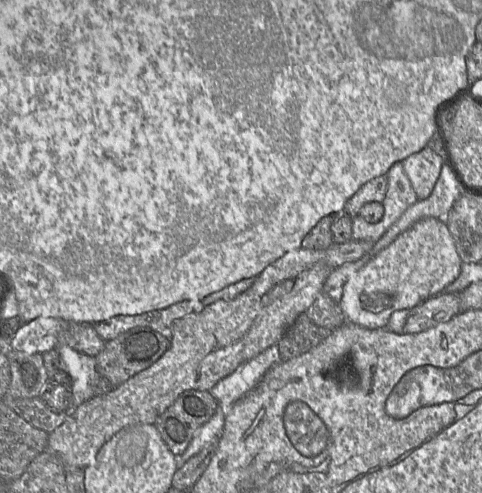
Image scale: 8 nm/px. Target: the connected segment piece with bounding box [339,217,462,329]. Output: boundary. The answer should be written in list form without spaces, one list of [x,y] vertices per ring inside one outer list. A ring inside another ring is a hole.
[[[422,218],[399,234],[390,245],[346,281],[339,302],[340,307],[349,323],[367,329],[385,328],[393,313],[412,309],[426,299],[443,293],[443,290],[458,277],[461,264],[462,261],[444,219]]]

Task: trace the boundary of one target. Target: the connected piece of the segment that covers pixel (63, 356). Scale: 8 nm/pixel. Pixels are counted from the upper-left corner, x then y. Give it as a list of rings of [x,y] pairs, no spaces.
[[[57,346],[56,349],[60,358],[59,369],[71,377],[72,404],[64,411],[69,416],[95,396],[95,387],[102,376],[96,369],[95,357],[82,354],[69,346]]]

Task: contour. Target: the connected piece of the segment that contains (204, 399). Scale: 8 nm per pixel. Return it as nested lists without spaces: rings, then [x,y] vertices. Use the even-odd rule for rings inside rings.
[[[188,390],[167,408],[155,426],[168,449],[178,458],[217,408],[218,401],[210,391]]]

